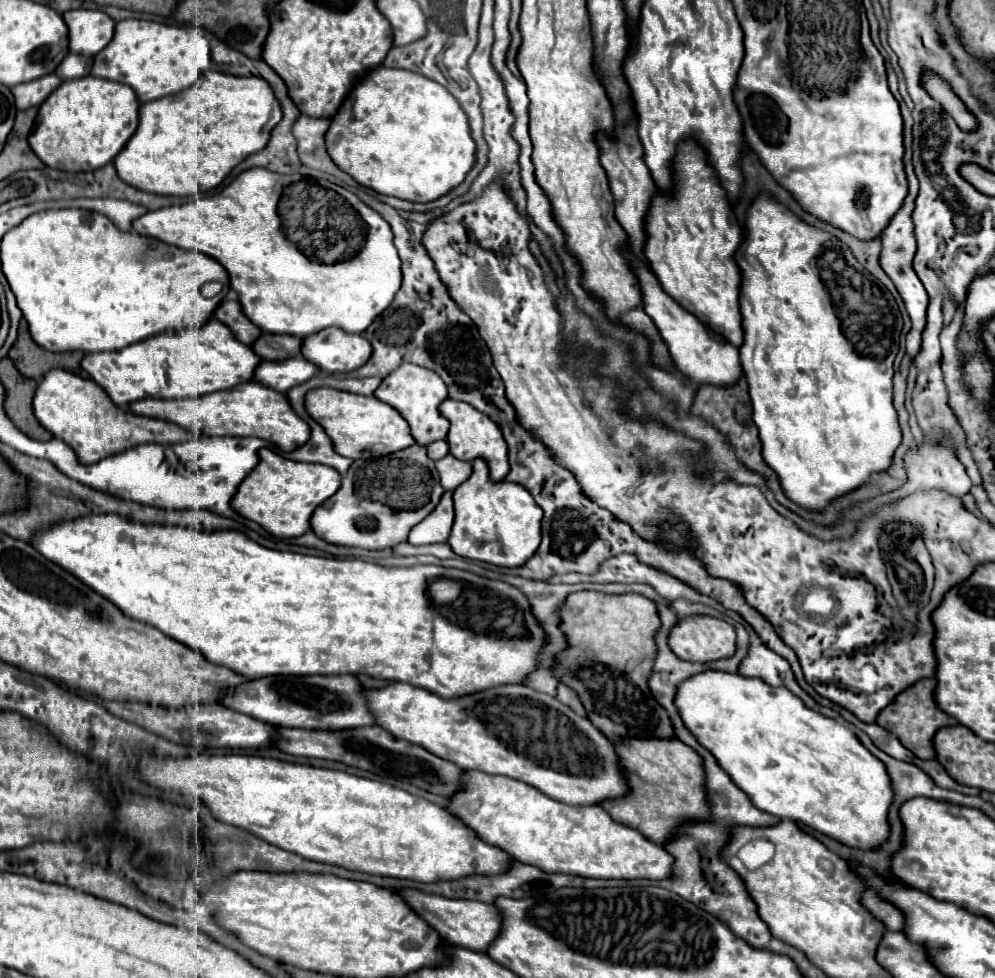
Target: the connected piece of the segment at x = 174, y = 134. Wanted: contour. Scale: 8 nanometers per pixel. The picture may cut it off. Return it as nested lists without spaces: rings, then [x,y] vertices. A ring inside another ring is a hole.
[[[205,71],[189,89],[143,103],[139,107],[139,127],[125,149],[115,157],[117,175],[131,187],[157,195],[197,195],[217,187],[229,171],[251,153],[261,151],[271,137],[271,129],[281,121],[281,105],[273,97],[267,81],[257,77],[235,77],[219,71]]]

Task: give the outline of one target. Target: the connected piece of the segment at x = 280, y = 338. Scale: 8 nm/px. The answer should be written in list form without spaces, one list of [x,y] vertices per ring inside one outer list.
[[[261,335],[257,343],[253,343],[253,349],[257,355],[261,355],[267,361],[277,361],[277,359],[289,359],[295,355],[301,355],[301,337],[293,335]]]

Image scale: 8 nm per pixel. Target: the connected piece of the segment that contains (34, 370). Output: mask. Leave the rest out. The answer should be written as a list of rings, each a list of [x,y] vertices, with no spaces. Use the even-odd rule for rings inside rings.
[[[25,325],[19,329],[19,339],[9,351],[9,357],[21,375],[35,381],[41,381],[49,369],[65,369],[71,373],[85,375],[79,365],[83,353],[47,353],[31,339]]]

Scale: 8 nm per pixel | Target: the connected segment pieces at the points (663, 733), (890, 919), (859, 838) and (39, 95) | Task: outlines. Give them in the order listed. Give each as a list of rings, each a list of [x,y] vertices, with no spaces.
[[[579,591],[569,595],[565,609],[561,609],[561,629],[569,635],[569,649],[561,653],[555,667],[557,677],[575,689],[585,705],[587,717],[597,725],[609,739],[621,741],[625,737],[633,739],[675,739],[673,723],[667,711],[655,701],[647,685],[653,663],[657,657],[657,631],[661,627],[657,605],[647,597],[635,593],[627,595],[601,595],[593,591]]]
[[[869,889],[863,897],[863,905],[877,917],[881,919],[889,931],[903,931],[905,929],[905,915],[901,913],[899,907],[883,899],[875,889]]]
[[[709,671],[683,681],[675,705],[687,729],[717,757],[735,785],[745,789],[753,805],[761,811],[807,825],[855,849],[875,851],[889,839],[889,805],[893,803],[895,791],[885,765],[869,753],[847,727],[811,711],[789,689],[771,687],[753,677]]]
[[[51,73],[51,75],[39,77],[37,81],[27,81],[27,83],[15,85],[11,89],[13,97],[15,97],[15,107],[29,109],[29,107],[41,105],[49,97],[49,93],[59,87],[59,83],[61,83],[61,79]]]

